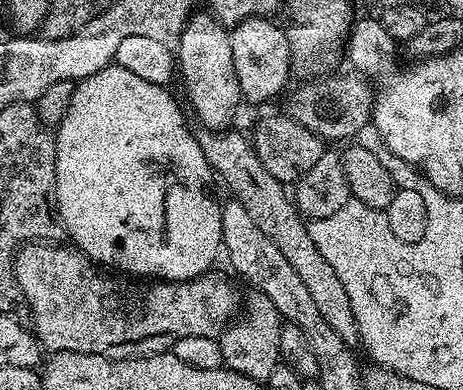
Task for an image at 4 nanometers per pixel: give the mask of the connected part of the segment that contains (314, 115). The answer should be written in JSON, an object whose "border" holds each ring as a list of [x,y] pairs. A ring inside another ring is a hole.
{"border":[[[328,74],[326,77],[316,78],[314,81],[307,81],[304,87],[299,87],[291,96],[289,96],[290,94],[286,96],[288,99],[285,113],[290,119],[305,125],[305,129],[309,129],[324,141],[330,141],[330,139],[354,140],[351,138],[363,126],[368,126],[373,106],[373,90],[371,91],[370,85],[367,84],[370,82],[362,74],[350,74]],[[315,81],[316,83],[311,83]]]}

